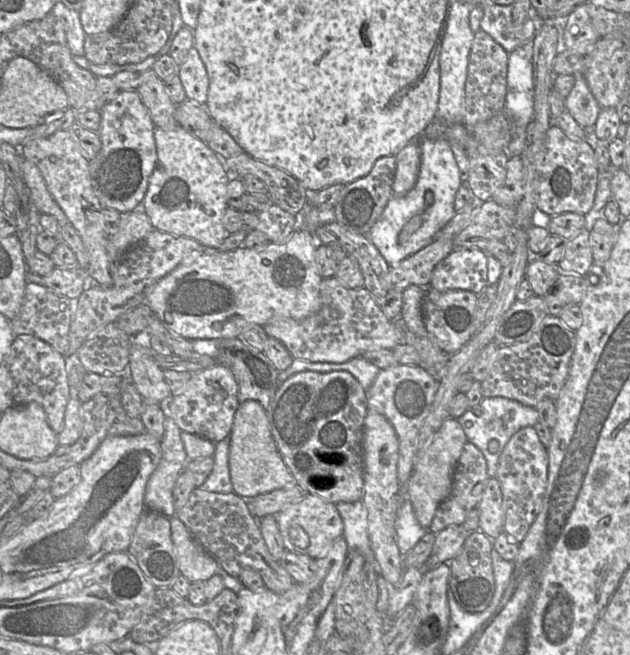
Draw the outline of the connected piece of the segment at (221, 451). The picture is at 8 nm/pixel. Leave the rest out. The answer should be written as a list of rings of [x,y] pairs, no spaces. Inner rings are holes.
[[[229,436],[215,443],[215,451],[212,456],[214,466],[209,476],[200,487],[202,490],[217,493],[233,492],[228,465],[229,445]]]

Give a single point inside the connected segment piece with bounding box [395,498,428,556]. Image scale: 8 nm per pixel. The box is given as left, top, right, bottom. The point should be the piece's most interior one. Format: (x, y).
(408, 531)

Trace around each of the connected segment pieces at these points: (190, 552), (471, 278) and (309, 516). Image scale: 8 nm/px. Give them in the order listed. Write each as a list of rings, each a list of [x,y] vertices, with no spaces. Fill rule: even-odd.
[[[177,516],[170,519],[171,539],[180,573],[190,583],[206,582],[217,573],[218,560],[205,551]]]
[[[478,248],[454,249],[434,268],[430,287],[440,292],[460,289],[480,294],[489,285],[487,257]]]
[[[311,494],[283,508],[277,514],[277,525],[286,551],[314,559],[323,557],[327,549],[343,537],[343,521],[336,505]]]

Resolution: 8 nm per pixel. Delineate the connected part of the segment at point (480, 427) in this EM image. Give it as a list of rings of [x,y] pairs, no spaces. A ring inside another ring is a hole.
[[[483,397],[479,405],[482,408],[482,415],[480,417],[475,416],[472,409],[469,408],[457,420],[468,442],[474,444],[484,455],[488,476],[495,477],[499,457],[511,436],[523,427],[533,427],[539,422],[539,415],[536,408],[504,397]],[[491,440],[497,440],[499,443],[499,449],[495,453],[491,453],[488,449],[488,444]]]

